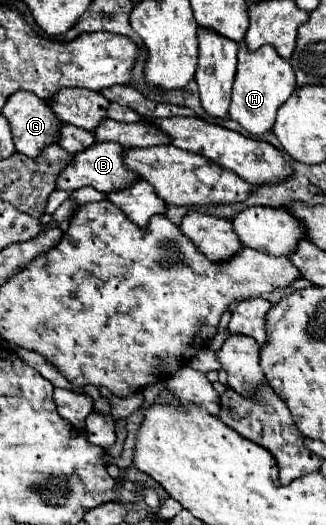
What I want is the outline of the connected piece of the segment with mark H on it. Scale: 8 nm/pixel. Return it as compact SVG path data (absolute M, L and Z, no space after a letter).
M242 41L238 47L238 71L232 87L232 103L230 103L230 119L238 121L252 135L264 135L272 131L278 107L288 99L288 95L296 89L294 69L282 59L272 45L264 45L256 51L250 51Z

